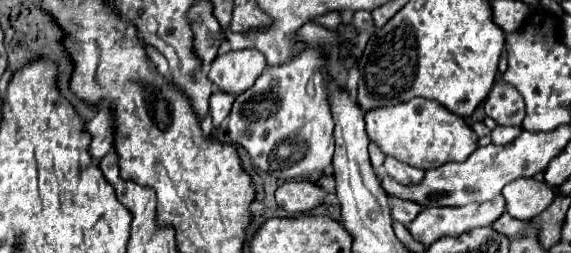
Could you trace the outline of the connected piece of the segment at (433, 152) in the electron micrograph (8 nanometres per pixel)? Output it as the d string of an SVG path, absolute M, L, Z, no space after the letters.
M413 98L389 108L373 108L365 112L365 124L369 140L375 142L385 156L393 156L421 170L439 168L445 162L463 162L477 148L477 136L461 116L425 98Z

